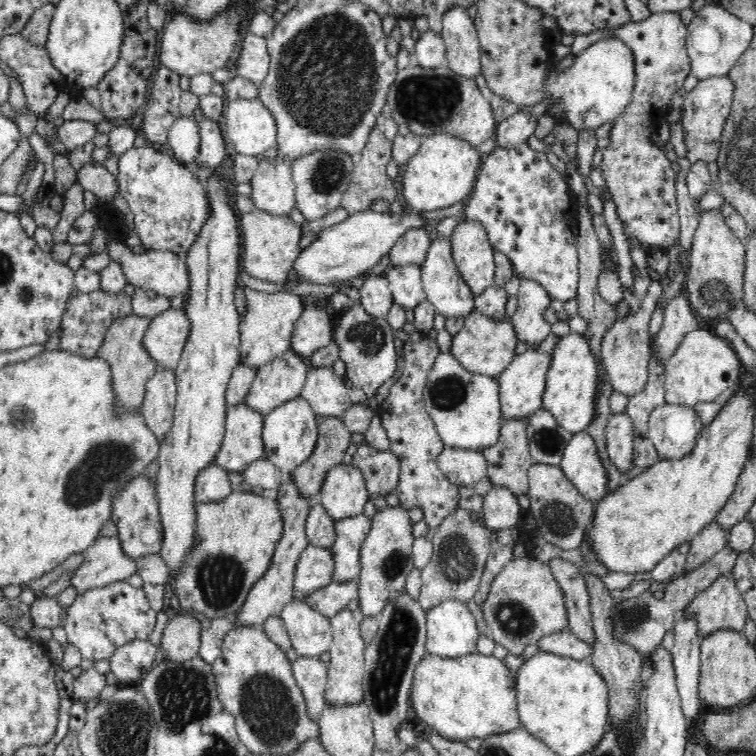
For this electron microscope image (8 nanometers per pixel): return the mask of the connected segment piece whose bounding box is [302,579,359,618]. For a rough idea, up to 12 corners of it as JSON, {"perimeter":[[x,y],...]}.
{"perimeter":[[356,579],[332,581],[302,597],[332,618],[359,598]]}

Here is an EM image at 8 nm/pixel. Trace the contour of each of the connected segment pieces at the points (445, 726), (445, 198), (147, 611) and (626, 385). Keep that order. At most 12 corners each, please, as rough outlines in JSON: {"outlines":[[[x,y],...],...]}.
{"outlines":[[[427,654],[416,716],[462,742],[522,727],[516,672],[494,655]],[[451,134],[423,136],[402,198],[424,212],[466,201],[483,156]],[[127,579],[84,591],[65,611],[81,658],[109,660],[146,640],[156,612]],[[649,300],[602,338],[613,391],[645,388],[650,364]]]}

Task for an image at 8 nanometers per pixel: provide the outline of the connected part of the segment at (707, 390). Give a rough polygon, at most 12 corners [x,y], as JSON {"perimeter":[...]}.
{"perimeter":[[690,331],[664,363],[665,402],[694,408],[739,382],[736,351]]}

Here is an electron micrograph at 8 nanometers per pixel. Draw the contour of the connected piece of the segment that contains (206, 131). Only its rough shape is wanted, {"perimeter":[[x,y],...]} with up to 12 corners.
{"perimeter":[[196,110],[198,166],[217,167],[225,156],[221,121]]}

